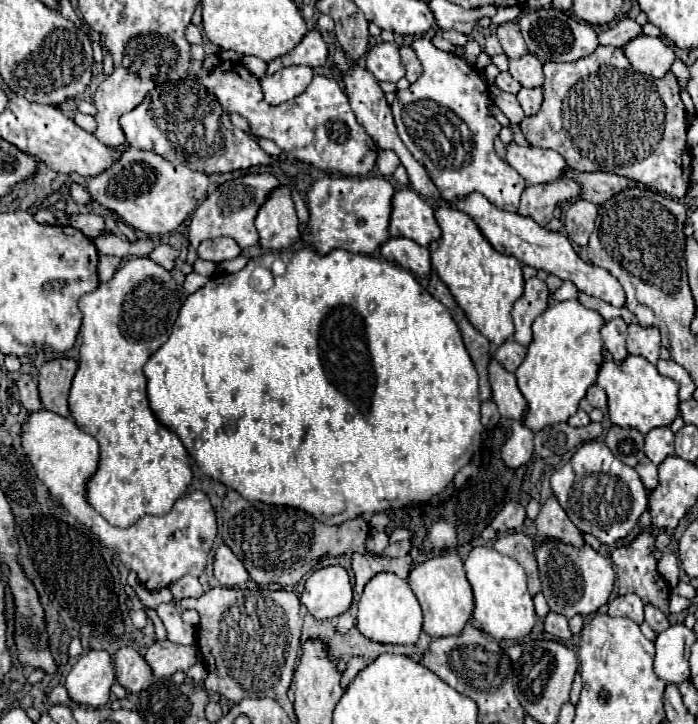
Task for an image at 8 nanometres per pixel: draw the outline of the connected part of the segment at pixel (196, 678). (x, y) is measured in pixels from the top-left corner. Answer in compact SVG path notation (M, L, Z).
M197 662L197 664L193 664L189 670L187 670L187 676L193 680L193 682L201 682L201 680L205 680L207 678L207 670L205 670L205 664L203 662Z

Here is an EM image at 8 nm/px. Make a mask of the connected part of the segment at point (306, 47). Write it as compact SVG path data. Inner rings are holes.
M309 30L303 40L291 50L287 52L285 56L279 56L275 60L269 62L269 68L267 68L267 74L273 74L285 66L291 66L291 64L309 64L309 66L323 66L327 62L327 56L329 56L329 48L327 48L327 42L323 40L321 32L319 30Z

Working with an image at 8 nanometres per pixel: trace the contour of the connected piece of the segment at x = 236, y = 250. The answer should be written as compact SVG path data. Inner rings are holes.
M213 238L213 240L203 240L197 248L197 256L201 260L213 260L213 262L225 262L233 260L241 254L241 248L233 238Z

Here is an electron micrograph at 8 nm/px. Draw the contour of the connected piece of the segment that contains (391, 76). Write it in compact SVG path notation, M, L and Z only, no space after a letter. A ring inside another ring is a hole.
M379 42L365 54L367 70L379 82L397 82L405 76L405 68L399 58L399 46L395 42Z

